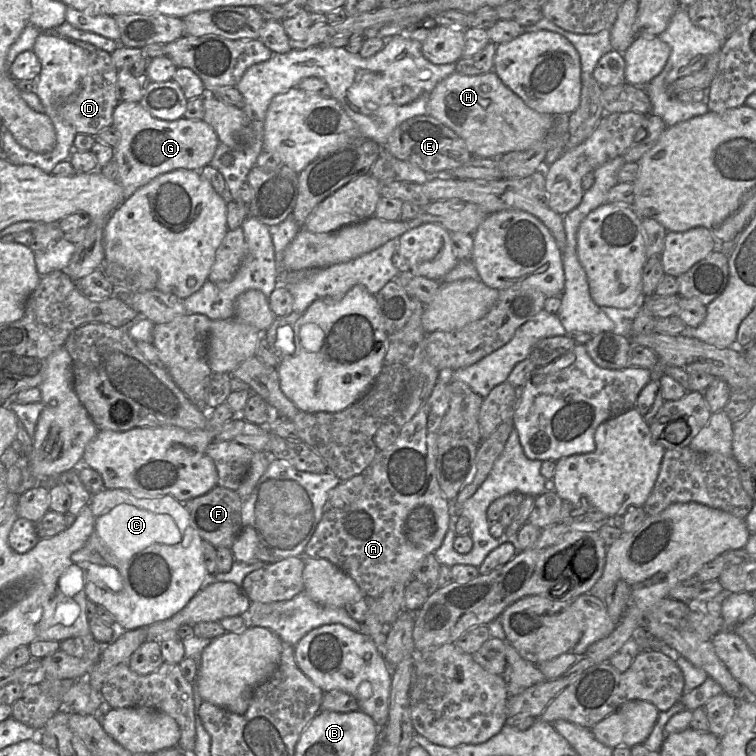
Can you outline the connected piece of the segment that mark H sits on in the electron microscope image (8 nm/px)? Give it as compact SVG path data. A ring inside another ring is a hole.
M493 70L479 75L455 71L441 80L430 95L427 115L452 129L464 140L472 157L479 158L499 158L509 152L527 150L550 133L555 123L555 115L539 113L527 106Z

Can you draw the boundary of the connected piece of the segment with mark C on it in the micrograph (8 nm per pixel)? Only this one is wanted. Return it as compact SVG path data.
M103 489L91 496L88 506L96 518L94 531L86 544L71 555L73 563L89 562L101 567L114 567L122 578L122 589L112 591L96 576L88 581L84 570L84 591L88 600L104 606L114 617L121 631L148 627L167 620L182 610L207 584L207 570L202 552L202 538L193 526L184 503L170 495L137 497L126 489Z

